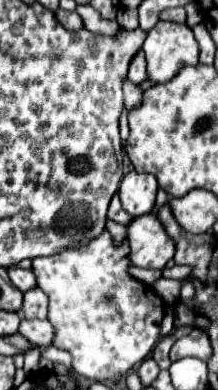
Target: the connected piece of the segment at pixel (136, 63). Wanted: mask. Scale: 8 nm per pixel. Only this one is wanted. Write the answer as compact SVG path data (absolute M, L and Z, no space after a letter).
M142 52L136 54L134 60L132 60L130 70L128 70L128 80L132 84L142 84L142 82L148 80L148 76L146 76L146 58L144 58Z

